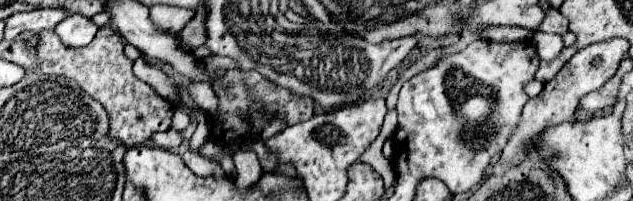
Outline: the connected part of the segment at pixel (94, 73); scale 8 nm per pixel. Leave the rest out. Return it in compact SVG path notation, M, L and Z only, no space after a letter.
M109 25L101 27L95 39L79 49L63 45L53 31L41 31L39 37L41 37L37 45L39 71L45 75L59 73L71 77L73 81L79 83L83 91L87 91L93 99L97 99L111 117L111 129L109 129L111 137L121 139L127 147L135 147L149 141L153 133L167 131L171 127L173 105L167 99L159 97L151 87L147 87L147 83L139 81L133 75L133 61L125 57L123 53L125 43L121 35L115 33L115 29L111 29Z

